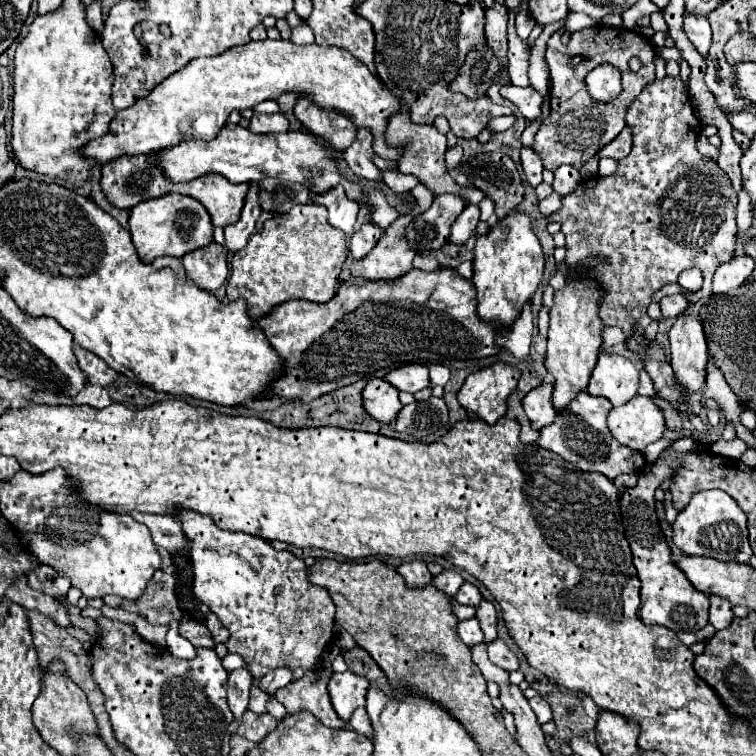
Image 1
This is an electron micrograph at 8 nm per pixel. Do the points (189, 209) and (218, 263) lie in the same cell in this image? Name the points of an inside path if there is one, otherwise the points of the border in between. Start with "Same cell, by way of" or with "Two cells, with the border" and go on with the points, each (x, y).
Two cells, with the border (181, 259), (186, 254), (188, 254), (188, 252), (193, 252), (194, 250), (205, 248), (213, 242)

